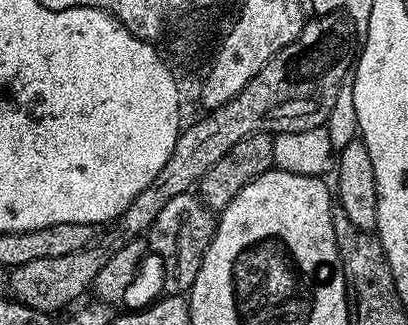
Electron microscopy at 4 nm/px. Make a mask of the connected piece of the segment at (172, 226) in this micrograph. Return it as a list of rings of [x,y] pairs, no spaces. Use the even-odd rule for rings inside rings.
[[[193,191],[176,194],[176,198],[172,198],[172,202],[164,206],[164,210],[160,210],[152,232],[153,235],[162,236],[158,240],[158,248],[167,256],[166,277],[162,280],[166,287],[165,295],[181,296],[189,293],[191,284],[196,282],[196,274],[200,270],[200,262],[210,245],[210,239],[214,237],[215,223],[215,213]]]

